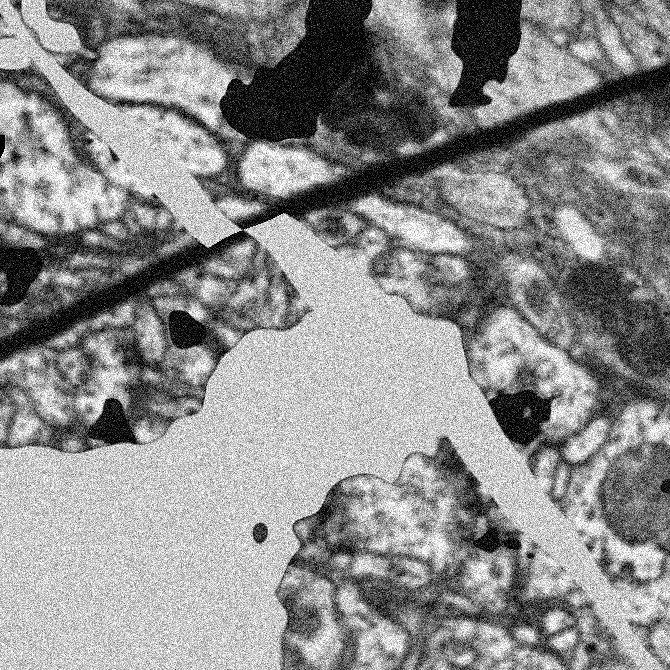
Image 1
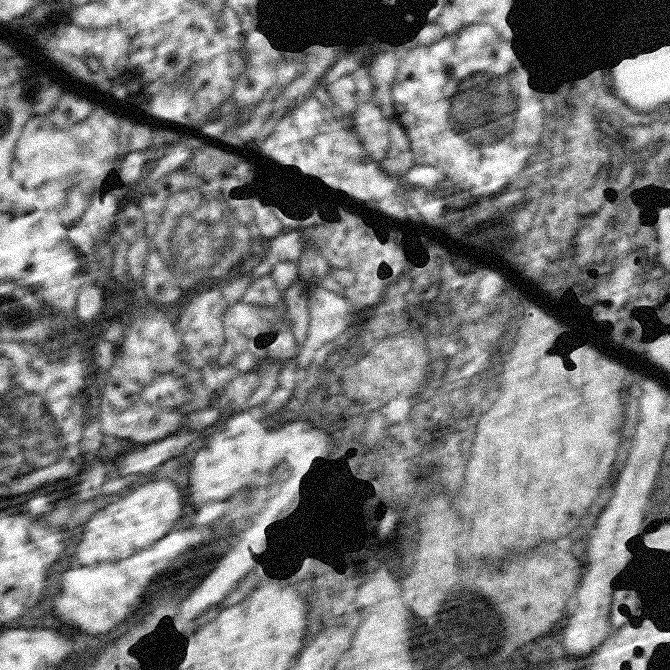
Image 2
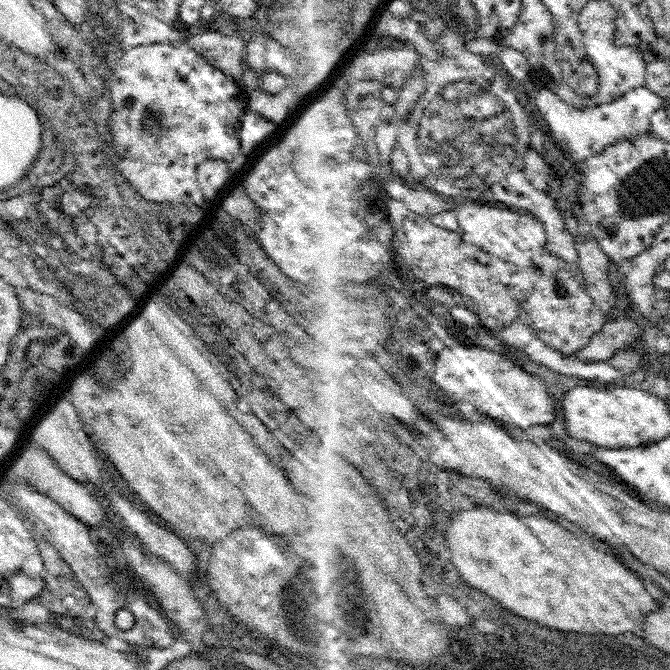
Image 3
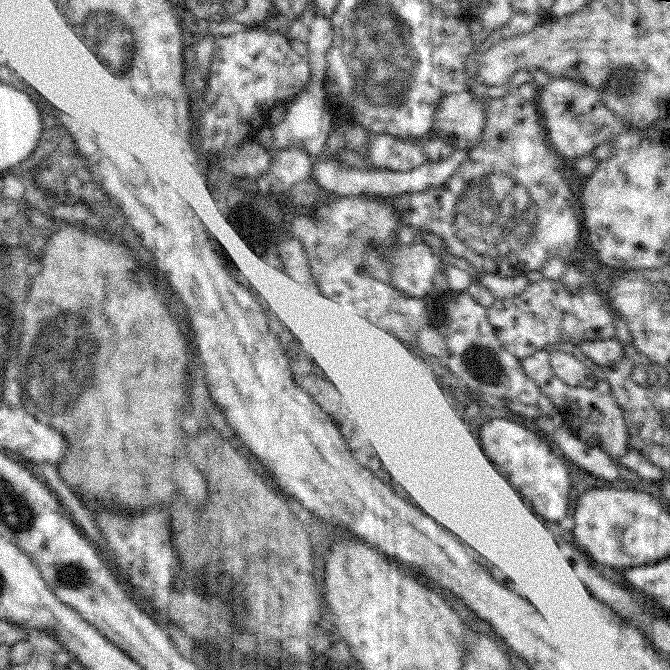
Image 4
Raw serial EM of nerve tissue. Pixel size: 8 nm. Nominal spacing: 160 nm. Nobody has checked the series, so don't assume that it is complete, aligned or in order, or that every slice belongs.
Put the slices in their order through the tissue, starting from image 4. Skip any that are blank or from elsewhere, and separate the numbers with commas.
4, 3, 2, 1

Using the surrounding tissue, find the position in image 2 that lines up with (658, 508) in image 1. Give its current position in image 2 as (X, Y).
(499, 89)

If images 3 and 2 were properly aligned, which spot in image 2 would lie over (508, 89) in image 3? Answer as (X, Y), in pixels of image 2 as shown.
(140, 196)

